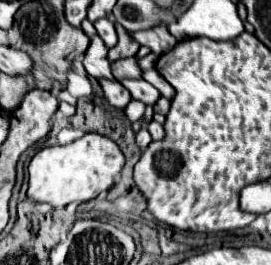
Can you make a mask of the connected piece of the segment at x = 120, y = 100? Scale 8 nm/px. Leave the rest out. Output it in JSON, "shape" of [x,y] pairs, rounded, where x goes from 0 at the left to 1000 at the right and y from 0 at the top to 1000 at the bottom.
{"shape":[[[365,302],[380,347],[387,347],[387,370],[402,377],[402,392],[417,408],[439,408],[439,415],[461,415],[461,400],[483,385],[483,355],[432,309],[432,302]]]}

